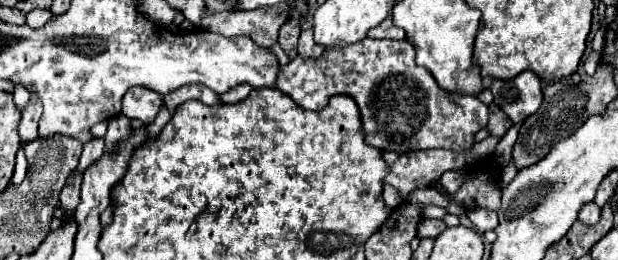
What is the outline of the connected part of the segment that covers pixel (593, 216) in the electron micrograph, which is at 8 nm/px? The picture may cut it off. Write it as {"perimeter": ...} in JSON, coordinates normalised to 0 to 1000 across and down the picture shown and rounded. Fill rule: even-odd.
{"perimeter":[[[948,781],[942,804],[939,804],[939,819],[935,819],[935,850],[942,850],[942,858],[948,858],[948,865],[961,865],[961,858],[968,858],[971,850],[971,796],[964,788],[964,781]]]}

